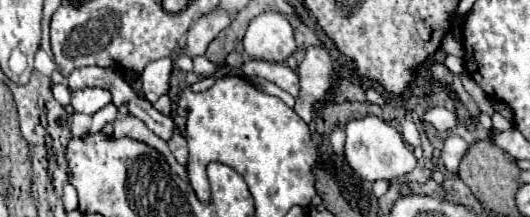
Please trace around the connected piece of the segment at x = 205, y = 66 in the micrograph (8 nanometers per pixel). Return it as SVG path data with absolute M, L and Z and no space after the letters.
M195 56L195 58L193 58L193 66L195 66L195 68L193 68L195 74L209 74L211 70L217 68L217 66L211 64L205 56Z

